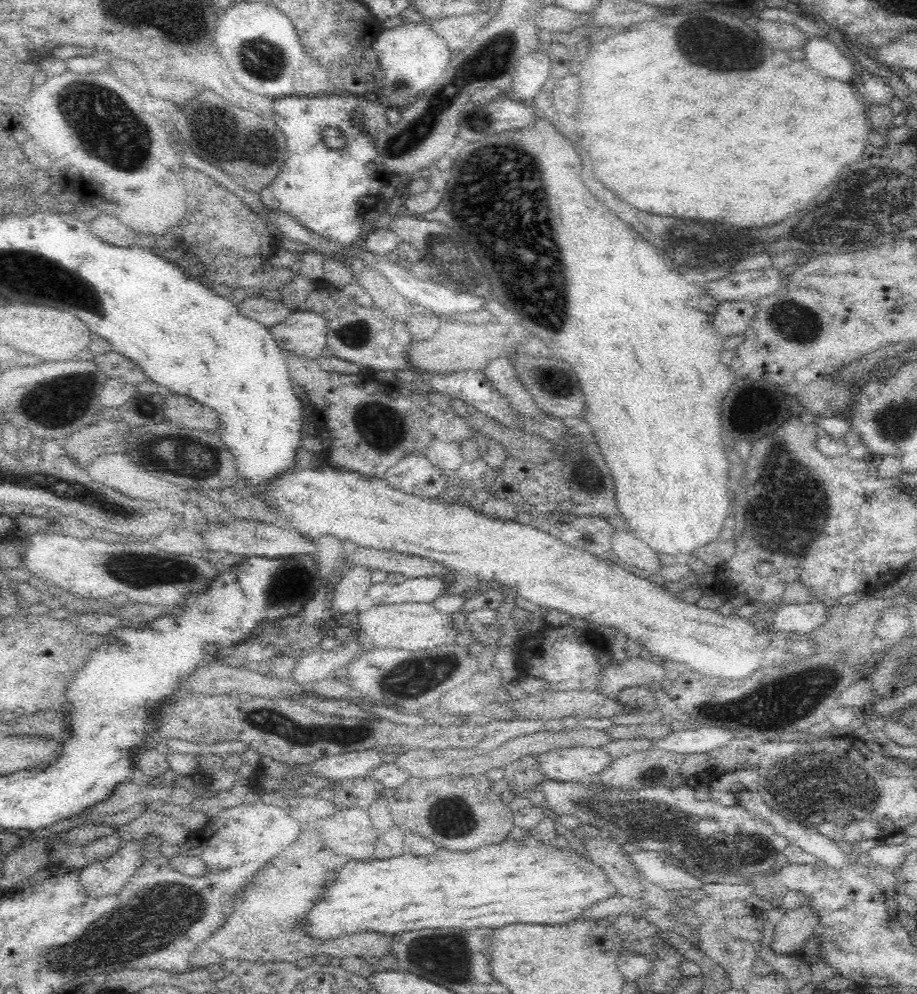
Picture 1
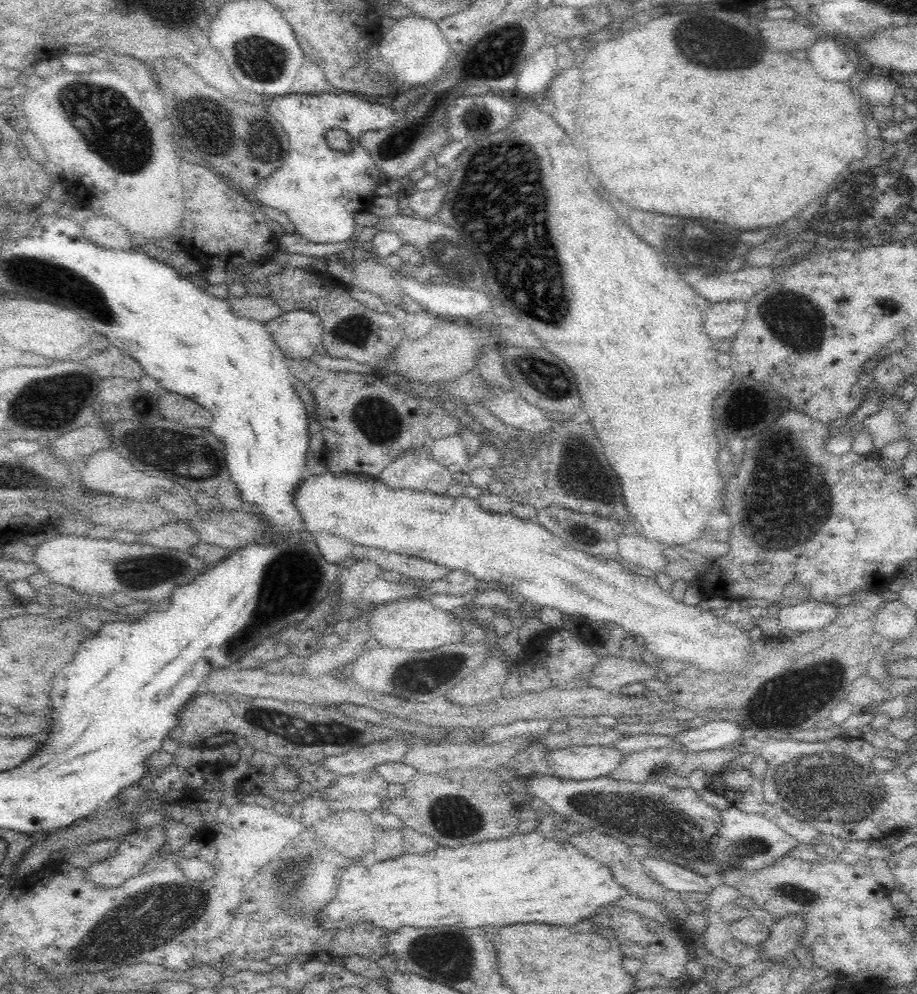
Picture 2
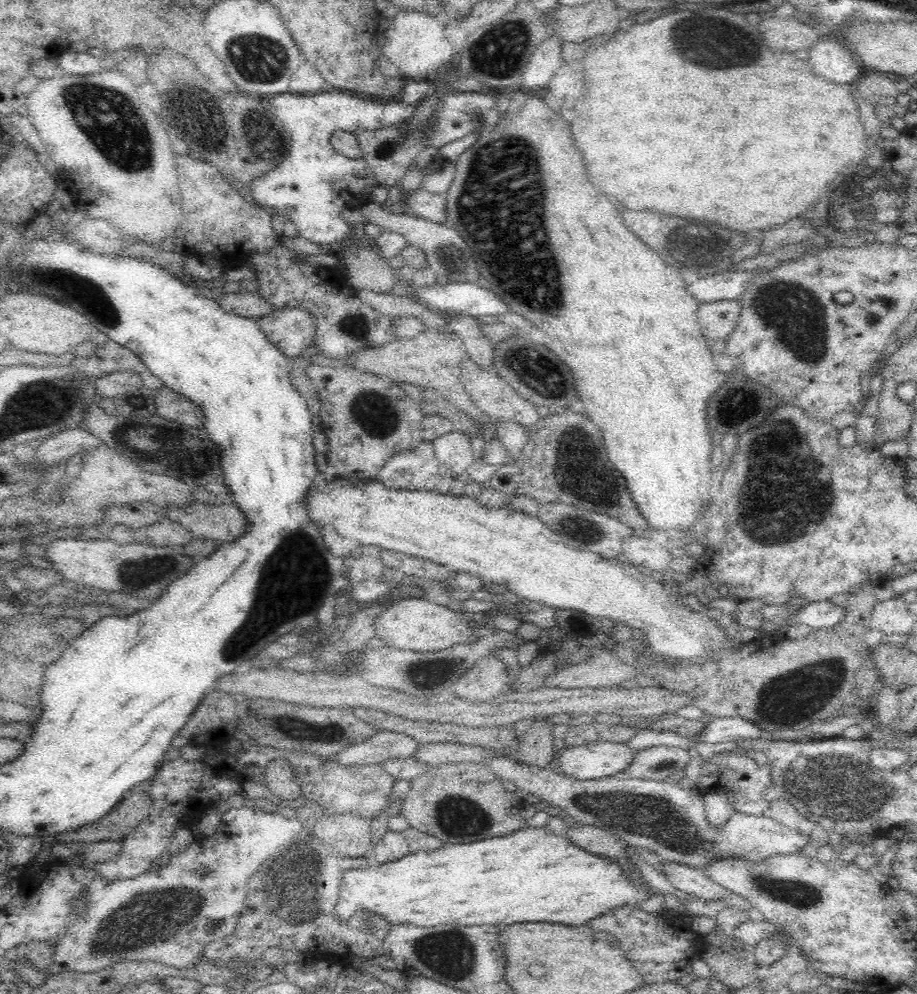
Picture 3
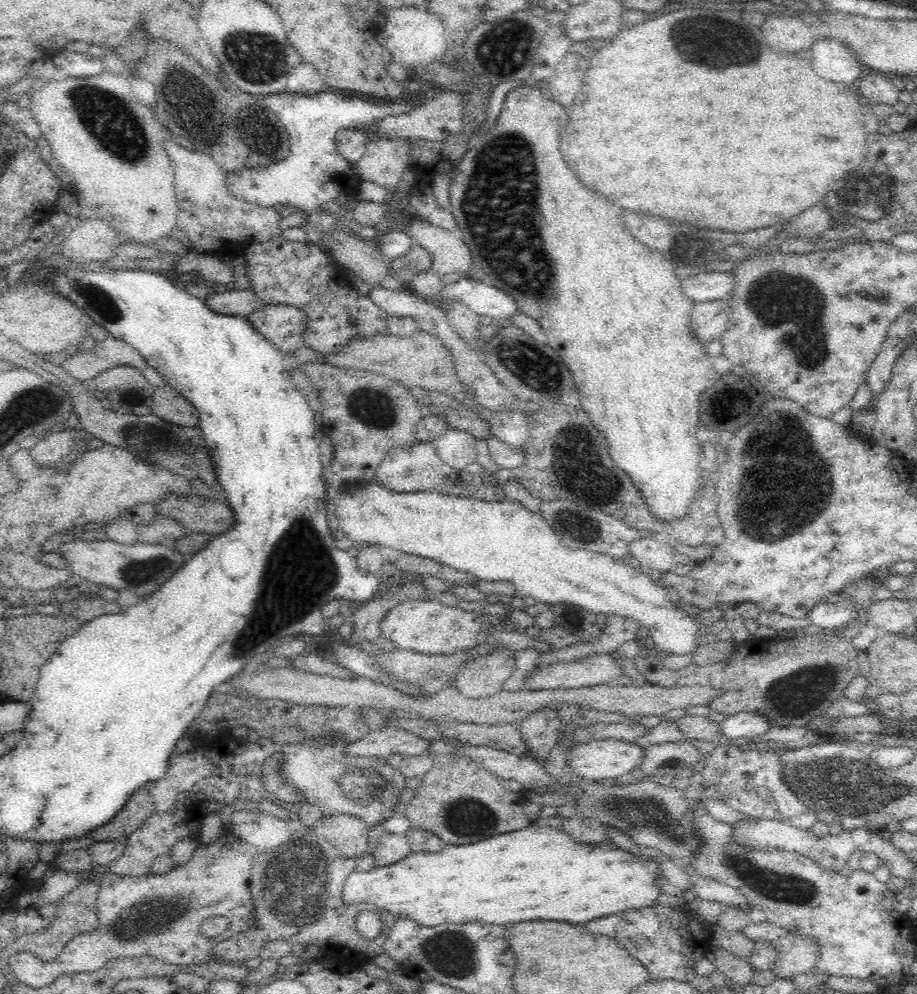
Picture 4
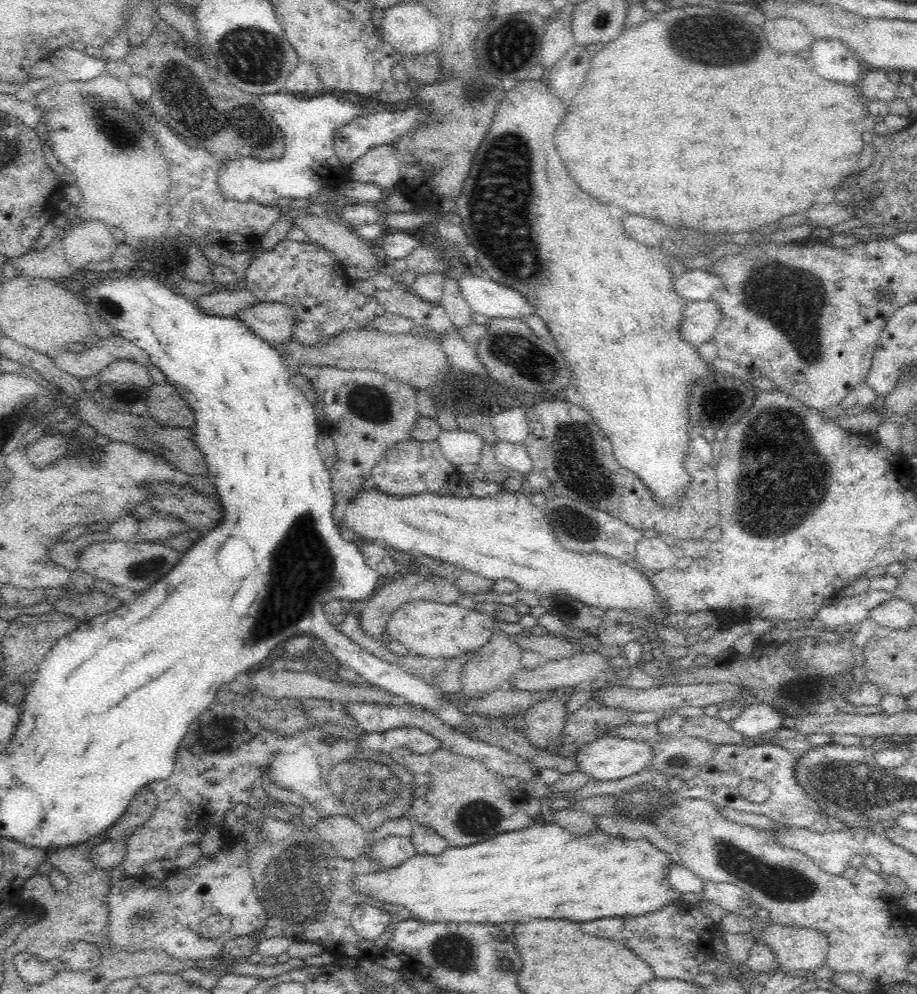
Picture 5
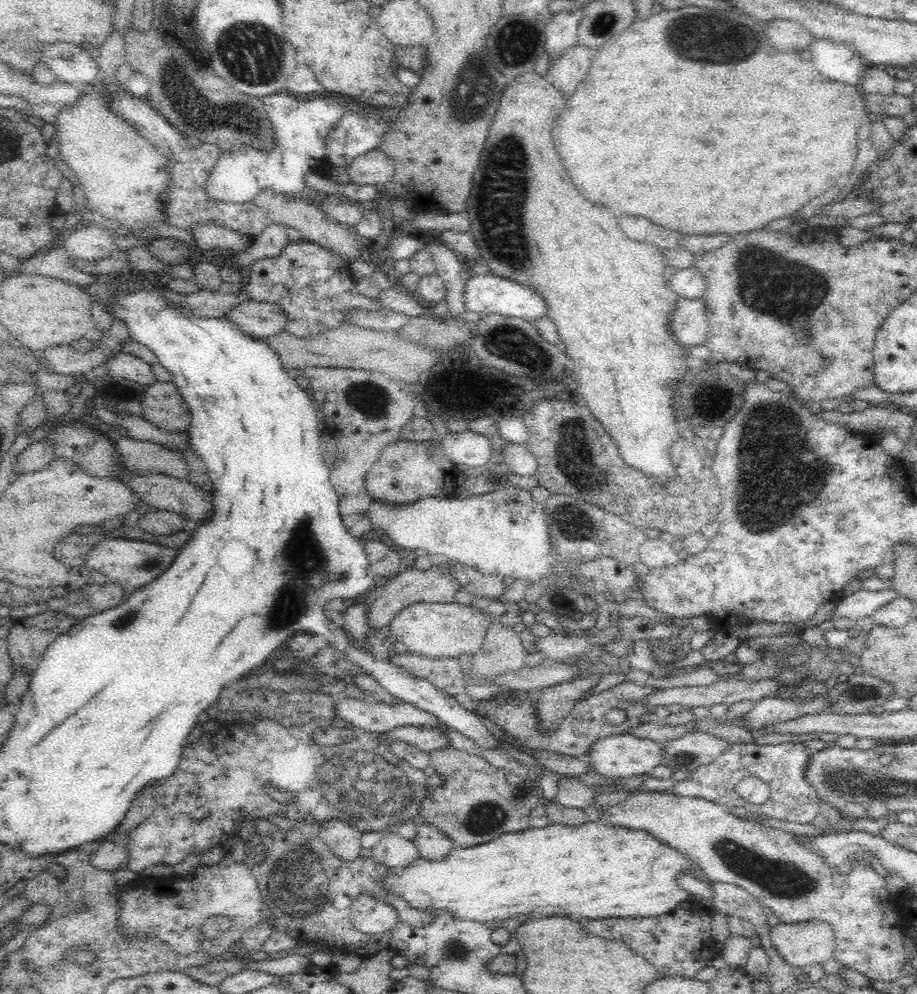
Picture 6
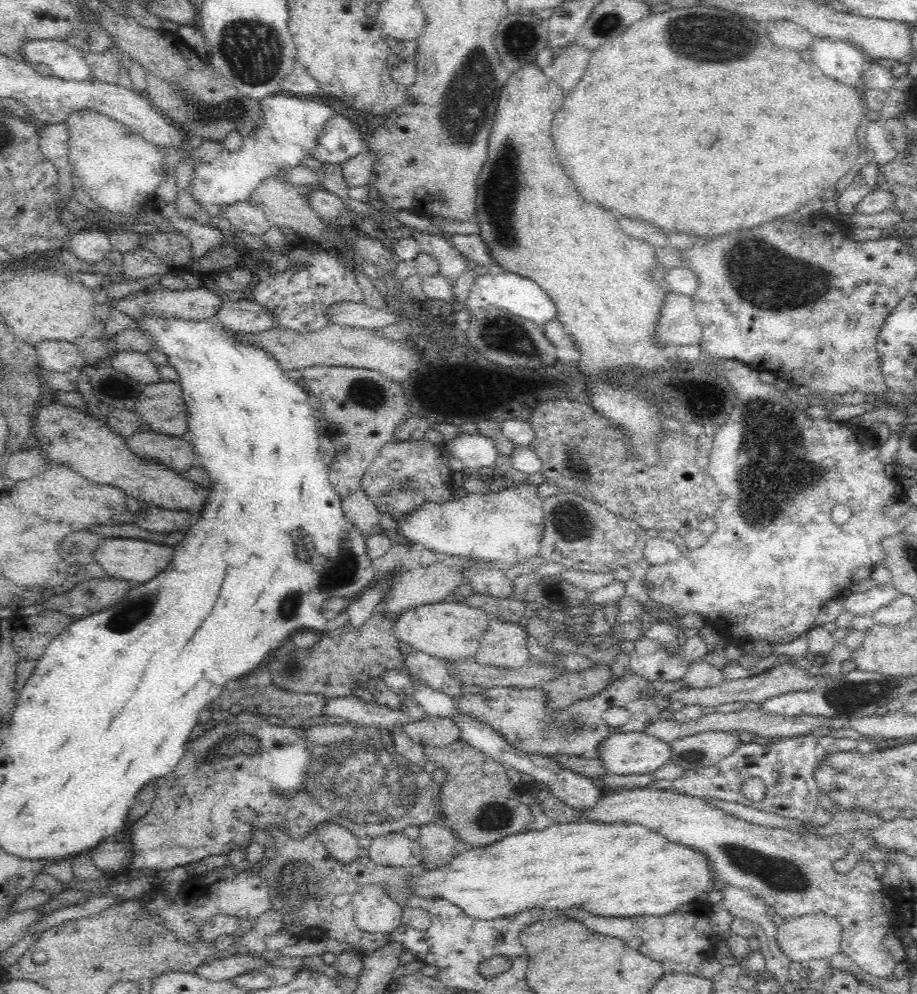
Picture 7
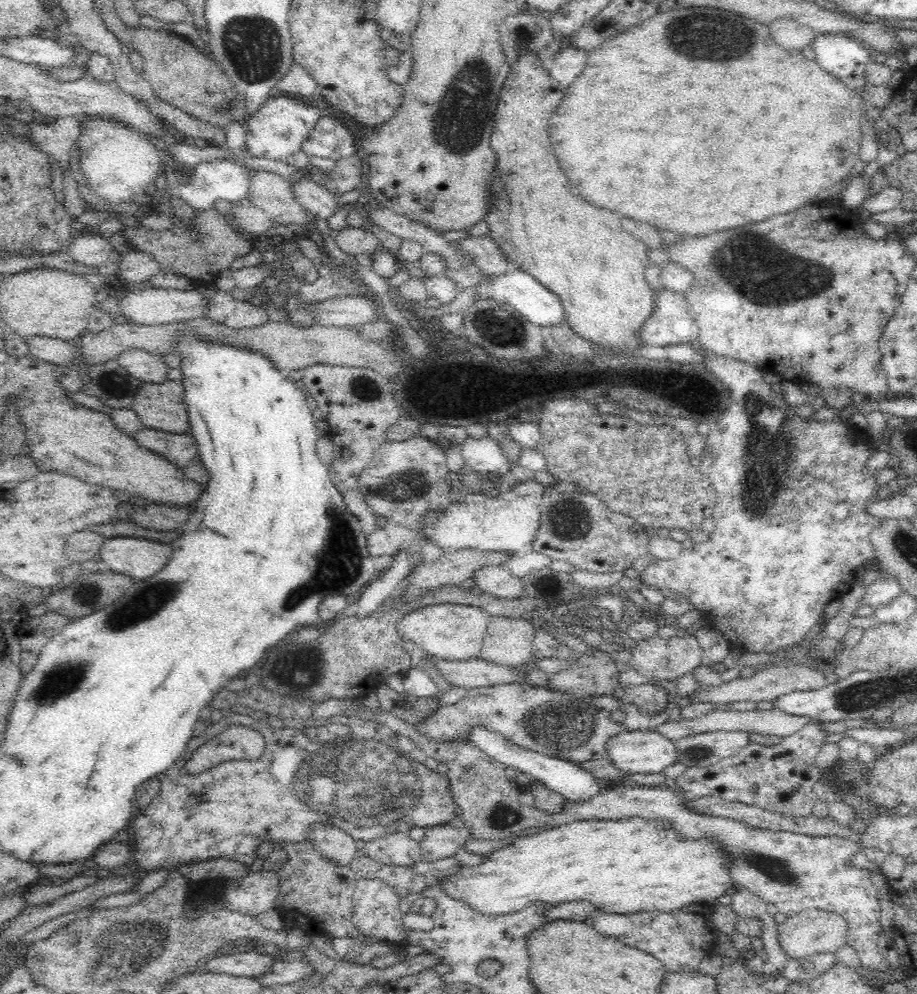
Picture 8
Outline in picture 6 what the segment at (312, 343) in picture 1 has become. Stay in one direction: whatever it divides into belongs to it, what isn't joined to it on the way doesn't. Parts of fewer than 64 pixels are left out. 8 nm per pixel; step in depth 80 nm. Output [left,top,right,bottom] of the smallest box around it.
[226,299,287,341]

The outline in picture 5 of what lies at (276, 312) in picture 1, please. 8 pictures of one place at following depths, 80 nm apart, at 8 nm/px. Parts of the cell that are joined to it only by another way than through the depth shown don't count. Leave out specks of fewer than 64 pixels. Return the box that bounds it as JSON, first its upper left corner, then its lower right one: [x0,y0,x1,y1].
[195,287,259,317]

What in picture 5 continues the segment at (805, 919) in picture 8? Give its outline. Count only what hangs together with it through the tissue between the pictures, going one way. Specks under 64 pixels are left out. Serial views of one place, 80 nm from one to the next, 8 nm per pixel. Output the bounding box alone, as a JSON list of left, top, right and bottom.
[760,923,828,975]

